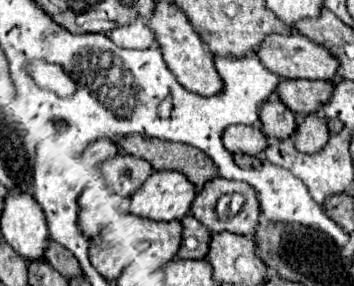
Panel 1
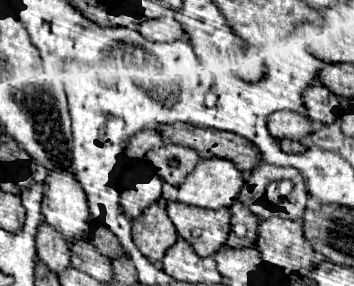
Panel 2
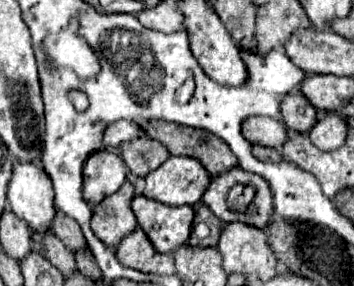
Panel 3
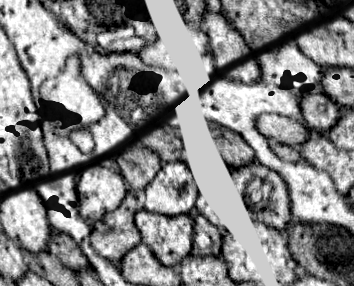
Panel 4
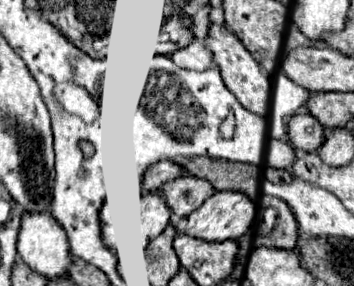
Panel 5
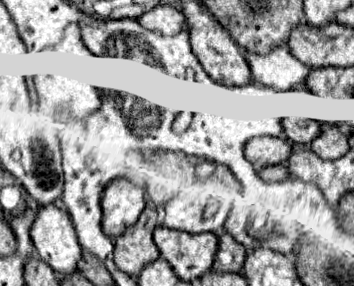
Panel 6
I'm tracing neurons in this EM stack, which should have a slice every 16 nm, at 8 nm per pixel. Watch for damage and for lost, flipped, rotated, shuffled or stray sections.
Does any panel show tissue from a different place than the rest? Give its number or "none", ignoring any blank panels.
none

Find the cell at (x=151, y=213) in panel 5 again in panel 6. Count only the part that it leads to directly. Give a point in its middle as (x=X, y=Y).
(x=123, y=203)

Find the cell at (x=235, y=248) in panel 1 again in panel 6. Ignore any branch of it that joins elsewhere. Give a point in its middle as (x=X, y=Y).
(x=272, y=277)

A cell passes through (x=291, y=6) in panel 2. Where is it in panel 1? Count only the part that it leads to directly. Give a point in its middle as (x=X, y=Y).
(x=232, y=24)

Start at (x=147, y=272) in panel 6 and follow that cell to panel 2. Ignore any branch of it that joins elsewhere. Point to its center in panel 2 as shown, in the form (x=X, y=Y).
(x=181, y=262)

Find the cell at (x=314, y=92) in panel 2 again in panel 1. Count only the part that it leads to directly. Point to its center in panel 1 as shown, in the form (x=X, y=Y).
(x=278, y=121)

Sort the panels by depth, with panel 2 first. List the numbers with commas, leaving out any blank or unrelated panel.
2, 1, 5, 3, 4, 6

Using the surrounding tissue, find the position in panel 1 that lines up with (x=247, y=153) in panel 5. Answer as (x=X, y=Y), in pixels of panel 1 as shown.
(x=184, y=133)

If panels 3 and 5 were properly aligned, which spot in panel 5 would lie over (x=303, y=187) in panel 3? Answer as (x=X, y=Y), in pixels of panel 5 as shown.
(x=323, y=205)

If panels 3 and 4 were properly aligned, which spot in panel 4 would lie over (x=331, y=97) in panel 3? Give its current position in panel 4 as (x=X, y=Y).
(x=352, y=93)

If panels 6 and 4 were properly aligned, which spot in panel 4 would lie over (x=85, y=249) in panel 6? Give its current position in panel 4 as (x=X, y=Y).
(x=57, y=231)

